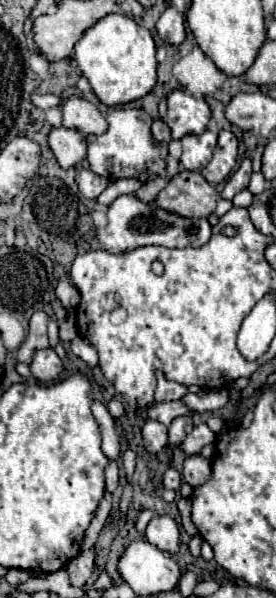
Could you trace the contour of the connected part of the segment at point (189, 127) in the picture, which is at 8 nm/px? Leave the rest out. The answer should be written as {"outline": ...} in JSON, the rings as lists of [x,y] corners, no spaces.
{"outline":[[[174,90],[168,96],[166,124],[170,126],[174,140],[190,134],[202,134],[208,128],[210,114],[212,110],[206,100],[198,100],[184,90]]]}

